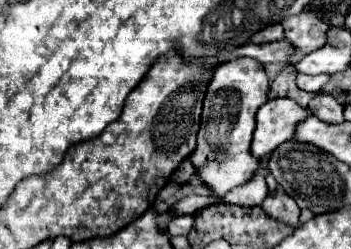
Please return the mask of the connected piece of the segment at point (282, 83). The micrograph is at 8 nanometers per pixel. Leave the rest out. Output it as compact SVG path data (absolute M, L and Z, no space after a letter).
M287 65L281 73L277 73L271 89L269 89L269 99L281 99L281 97L289 97L293 101L297 101L299 105L307 105L315 95L313 93L307 93L307 91L301 91L297 85L295 85L295 79L297 79L297 71L293 65Z

